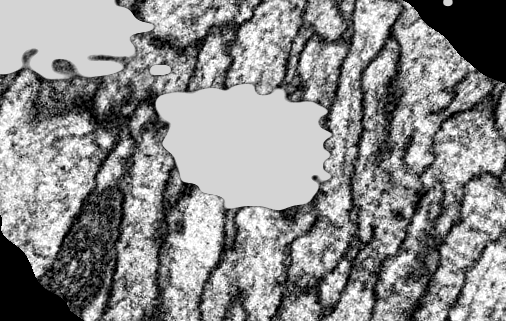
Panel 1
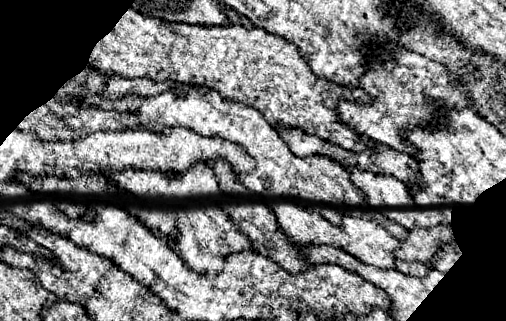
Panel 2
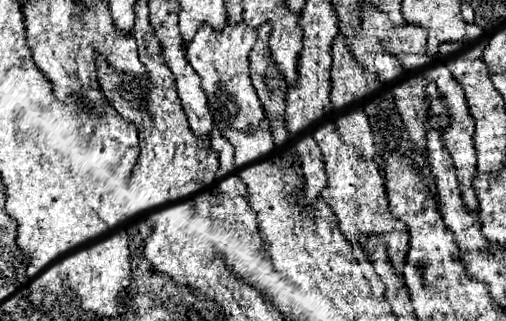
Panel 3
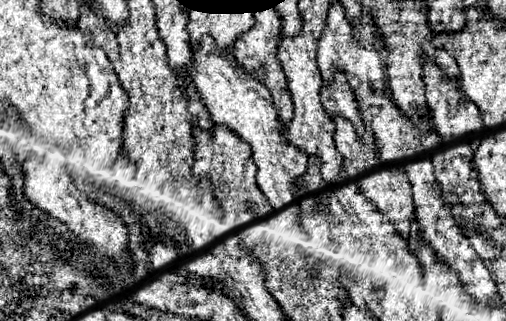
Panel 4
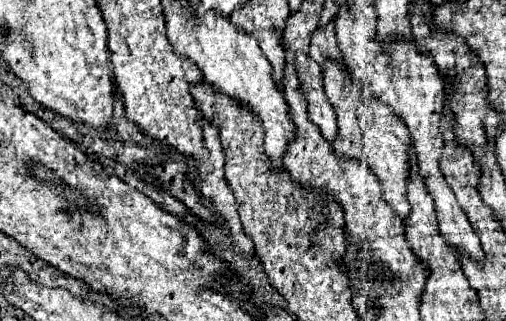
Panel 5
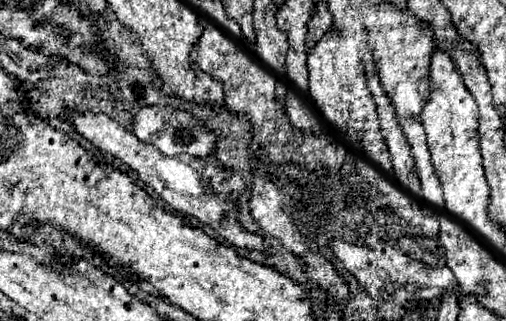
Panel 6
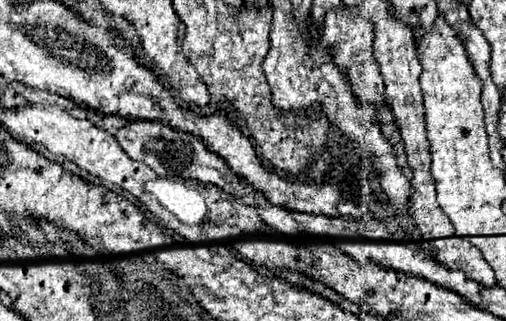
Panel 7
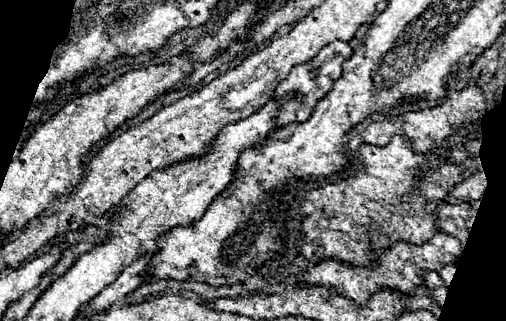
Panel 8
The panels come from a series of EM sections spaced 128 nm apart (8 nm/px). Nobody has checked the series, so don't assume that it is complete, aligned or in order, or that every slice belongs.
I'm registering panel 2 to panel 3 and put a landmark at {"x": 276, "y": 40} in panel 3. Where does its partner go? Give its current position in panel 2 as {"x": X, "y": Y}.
{"x": 335, "y": 241}

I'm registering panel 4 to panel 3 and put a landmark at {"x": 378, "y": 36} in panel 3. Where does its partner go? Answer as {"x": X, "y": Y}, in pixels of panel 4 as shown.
{"x": 376, "y": 39}

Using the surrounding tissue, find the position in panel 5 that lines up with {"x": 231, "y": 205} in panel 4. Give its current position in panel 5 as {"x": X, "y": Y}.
{"x": 232, "y": 197}

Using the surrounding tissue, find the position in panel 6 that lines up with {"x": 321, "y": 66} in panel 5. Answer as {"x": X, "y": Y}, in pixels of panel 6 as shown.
{"x": 309, "y": 81}

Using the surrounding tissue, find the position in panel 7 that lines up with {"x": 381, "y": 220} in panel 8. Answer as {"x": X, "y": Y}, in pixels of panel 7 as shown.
{"x": 265, "y": 32}

